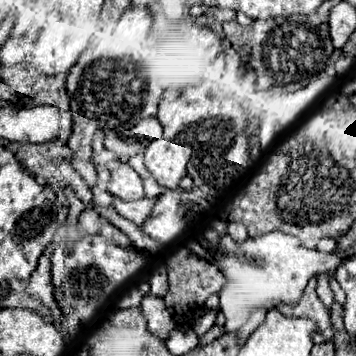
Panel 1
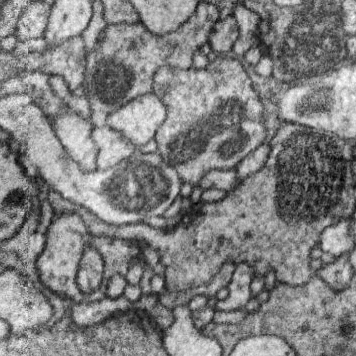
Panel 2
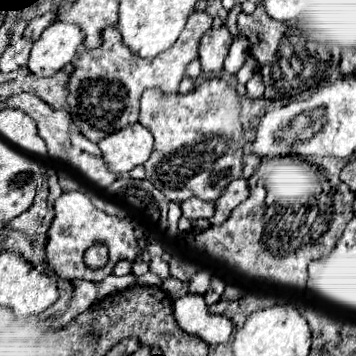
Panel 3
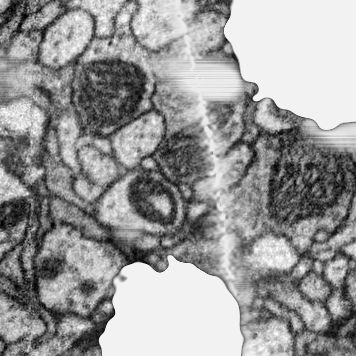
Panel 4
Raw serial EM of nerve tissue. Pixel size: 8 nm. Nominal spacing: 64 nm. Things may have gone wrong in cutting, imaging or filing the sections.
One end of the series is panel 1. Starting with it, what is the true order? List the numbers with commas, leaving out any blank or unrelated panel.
1, 4, 3, 2

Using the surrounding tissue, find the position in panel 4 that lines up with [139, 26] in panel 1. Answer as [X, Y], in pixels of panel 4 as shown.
[156, 29]

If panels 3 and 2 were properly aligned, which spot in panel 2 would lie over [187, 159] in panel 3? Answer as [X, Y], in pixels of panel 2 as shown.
[200, 129]

